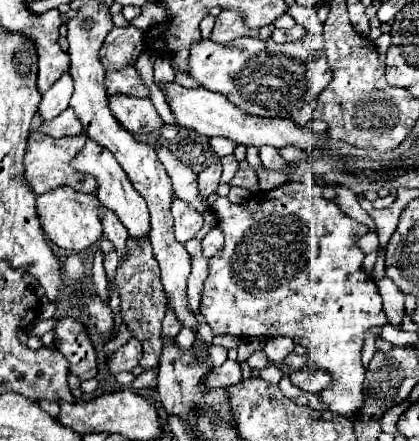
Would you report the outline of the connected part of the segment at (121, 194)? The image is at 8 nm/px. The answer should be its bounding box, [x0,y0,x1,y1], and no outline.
[72,140,150,240]

